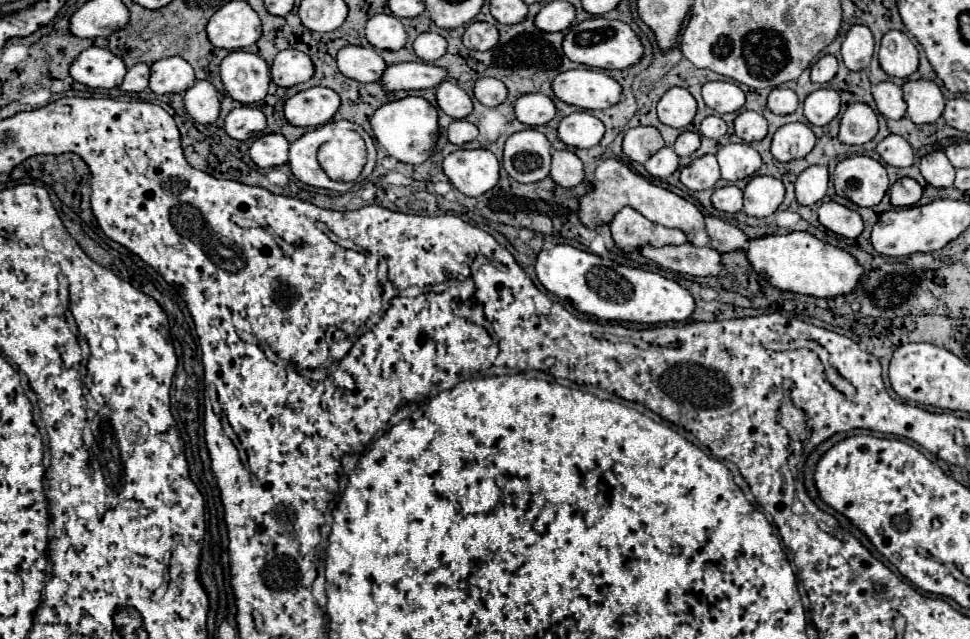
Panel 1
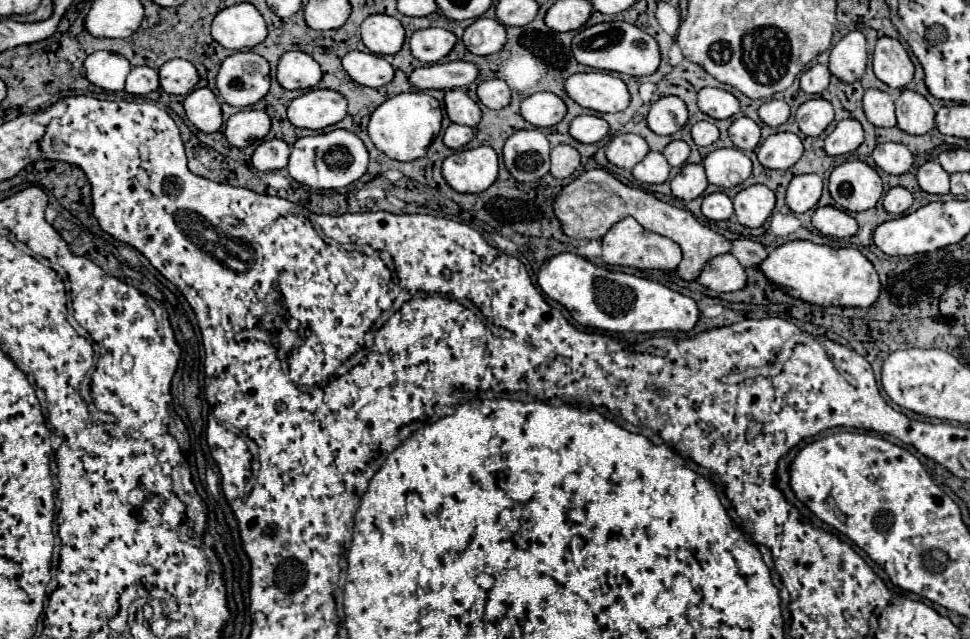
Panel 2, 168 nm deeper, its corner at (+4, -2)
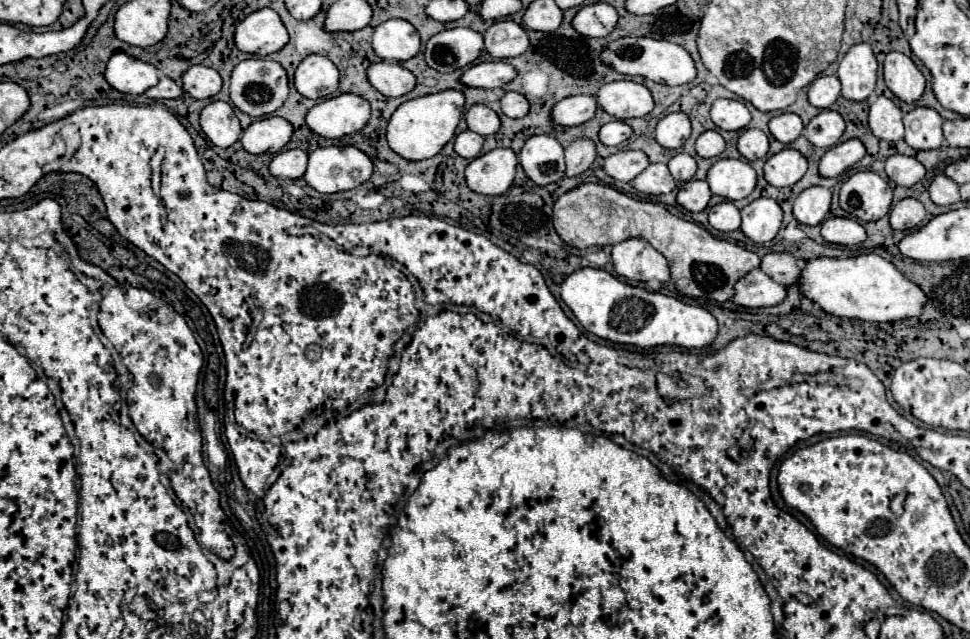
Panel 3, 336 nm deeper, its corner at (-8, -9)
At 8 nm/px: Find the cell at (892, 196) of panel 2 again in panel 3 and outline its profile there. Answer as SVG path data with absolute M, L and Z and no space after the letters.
M902 199L890 211L890 227L898 229L898 231L916 229L922 223L924 217L926 217L926 211L924 211L924 205L920 201Z

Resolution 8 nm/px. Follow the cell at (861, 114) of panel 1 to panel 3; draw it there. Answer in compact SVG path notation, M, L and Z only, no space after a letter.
M858 139L844 141L824 153L824 157L820 159L818 171L822 177L836 177L842 171L846 171L848 167L852 167L856 161L860 161L864 157L864 153L866 153L866 149Z

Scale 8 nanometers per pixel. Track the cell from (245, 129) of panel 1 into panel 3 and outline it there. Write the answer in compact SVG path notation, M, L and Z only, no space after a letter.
M266 117L254 121L242 133L242 145L248 153L262 155L262 153L278 153L292 137L294 127L282 117Z

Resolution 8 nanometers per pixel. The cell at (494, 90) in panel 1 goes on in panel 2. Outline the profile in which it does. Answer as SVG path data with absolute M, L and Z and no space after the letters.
M484 80L478 84L476 94L484 106L494 110L500 110L510 102L510 88L504 80Z

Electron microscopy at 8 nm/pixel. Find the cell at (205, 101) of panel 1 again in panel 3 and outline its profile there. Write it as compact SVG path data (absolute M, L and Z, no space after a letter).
M214 101L206 105L200 115L200 125L206 137L216 147L222 147L222 149L234 145L242 133L242 127L234 109L224 101Z

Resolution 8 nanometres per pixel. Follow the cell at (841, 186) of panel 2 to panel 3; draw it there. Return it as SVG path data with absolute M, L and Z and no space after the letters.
M858 171L840 187L840 207L864 223L884 217L890 205L892 189L872 171Z

